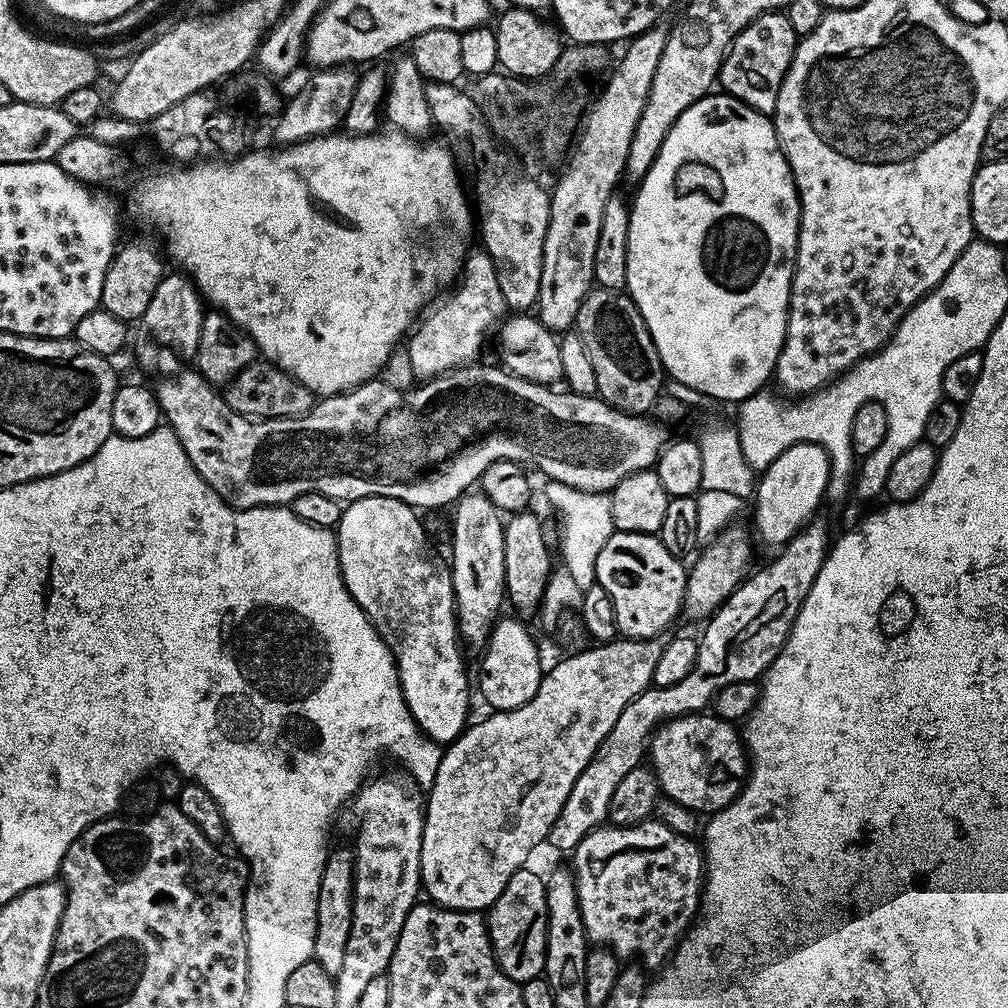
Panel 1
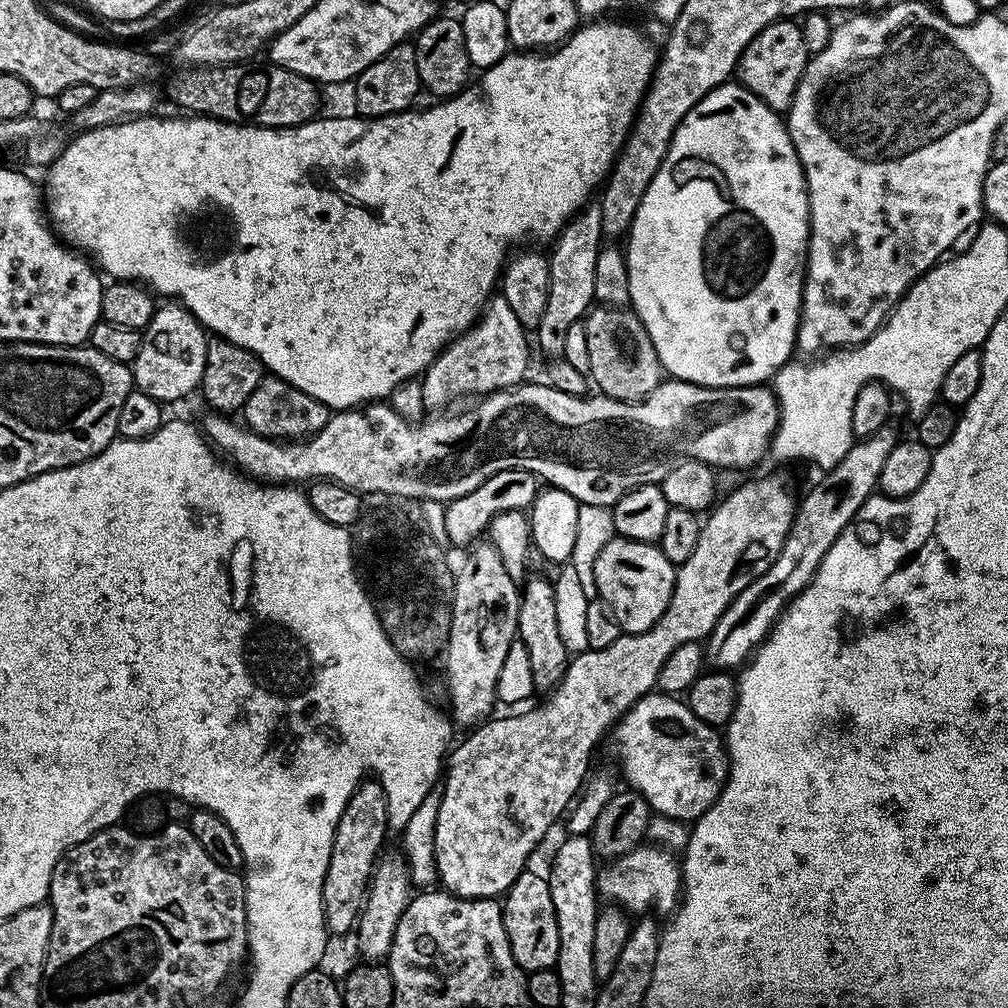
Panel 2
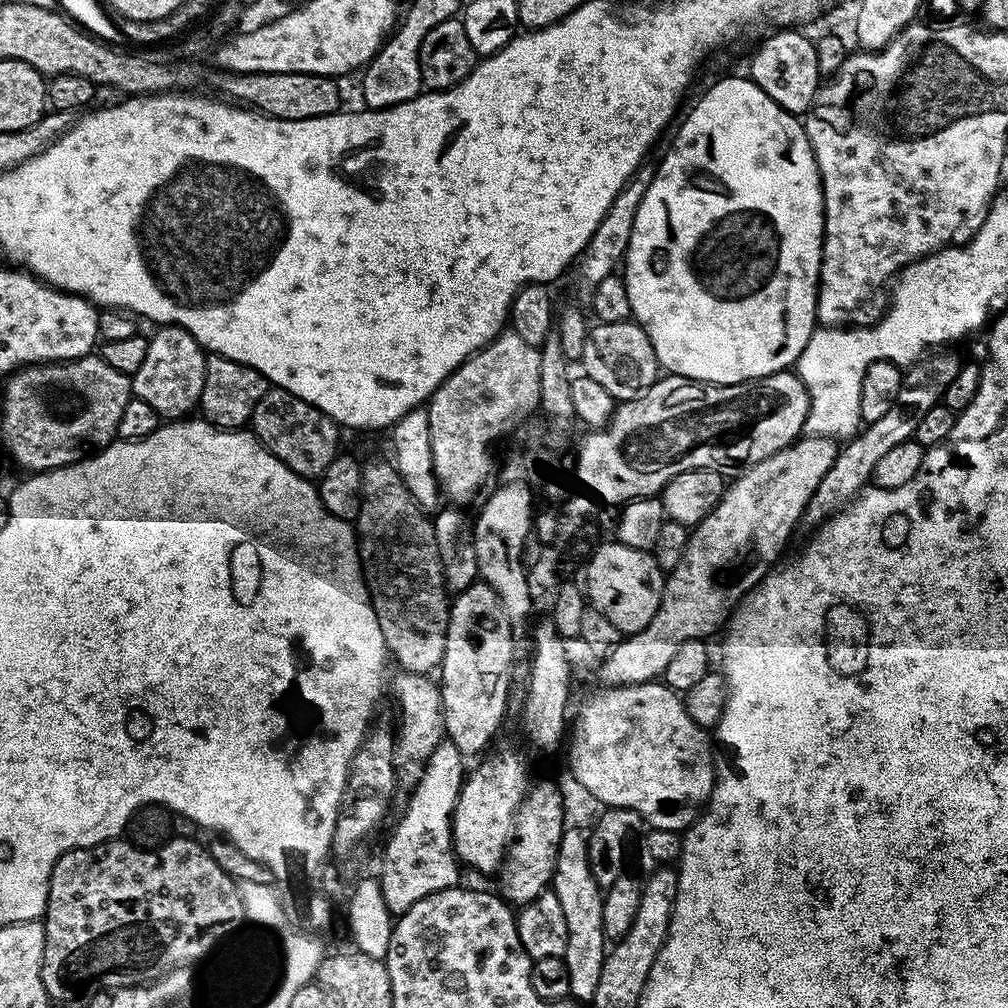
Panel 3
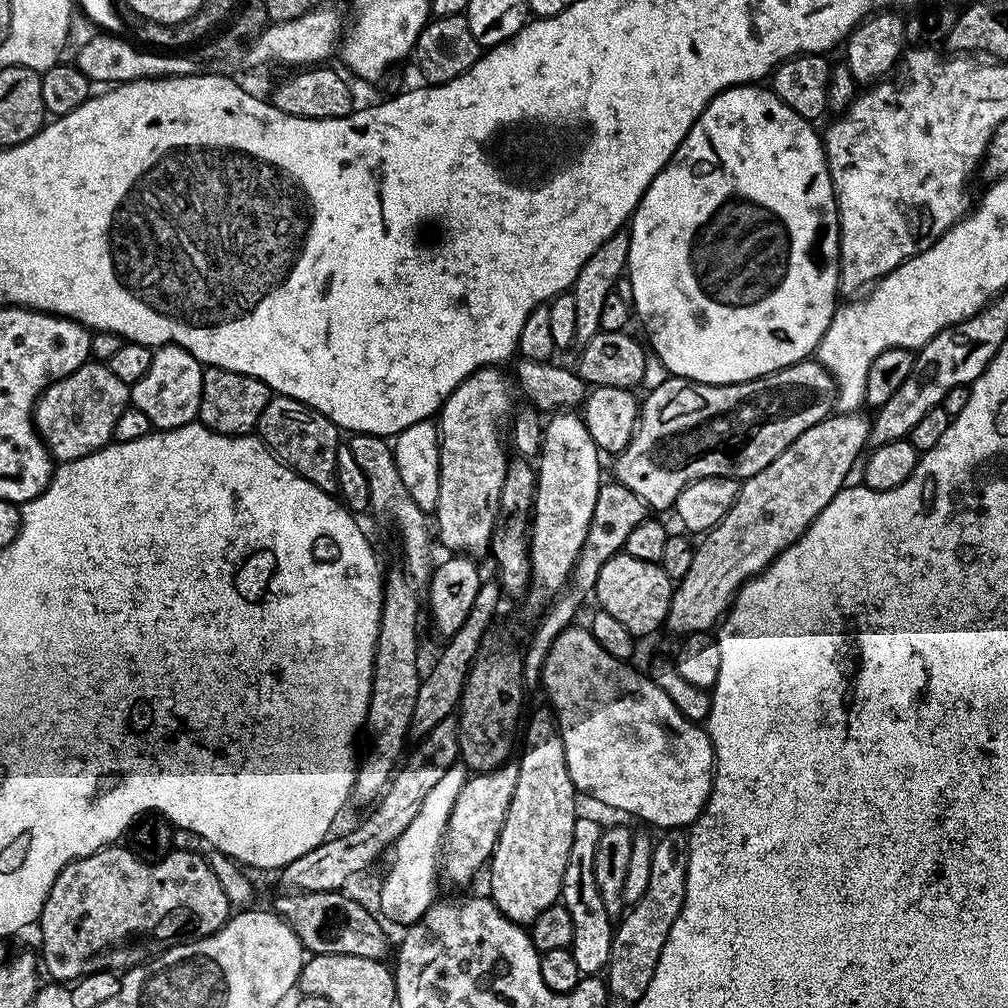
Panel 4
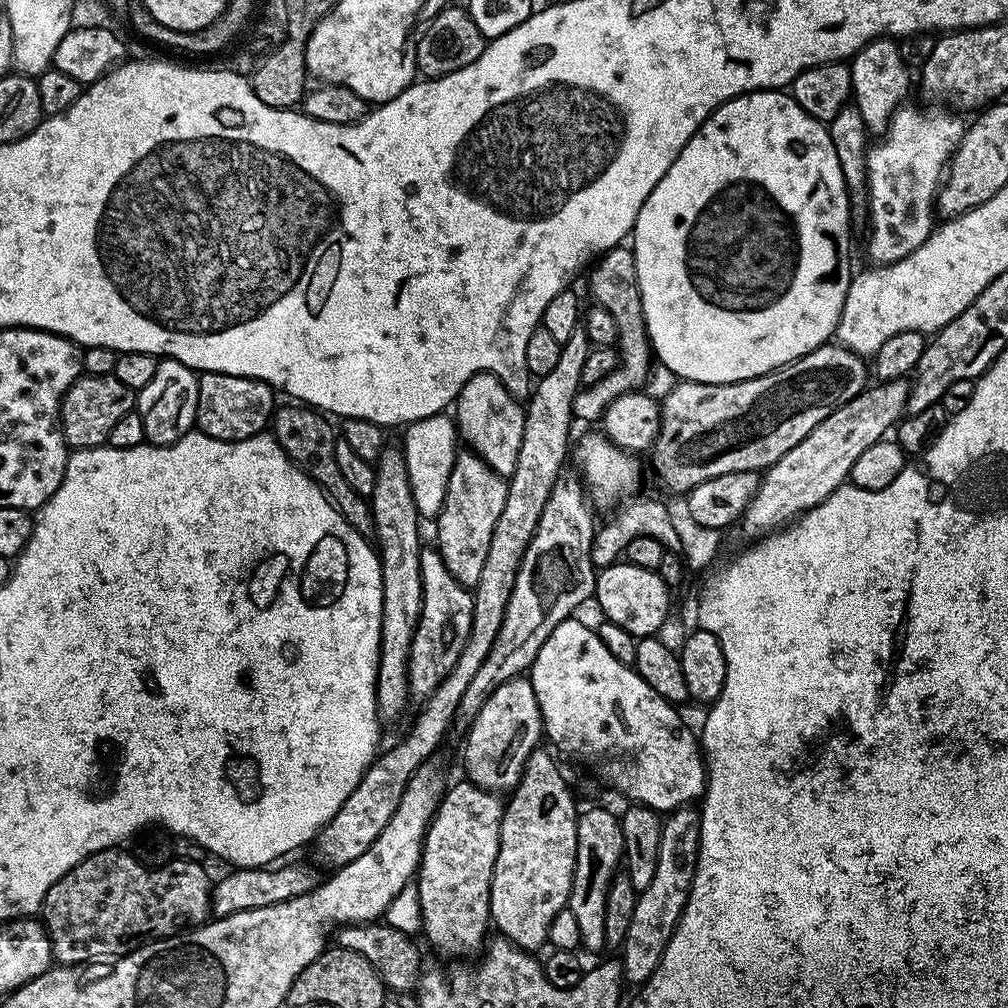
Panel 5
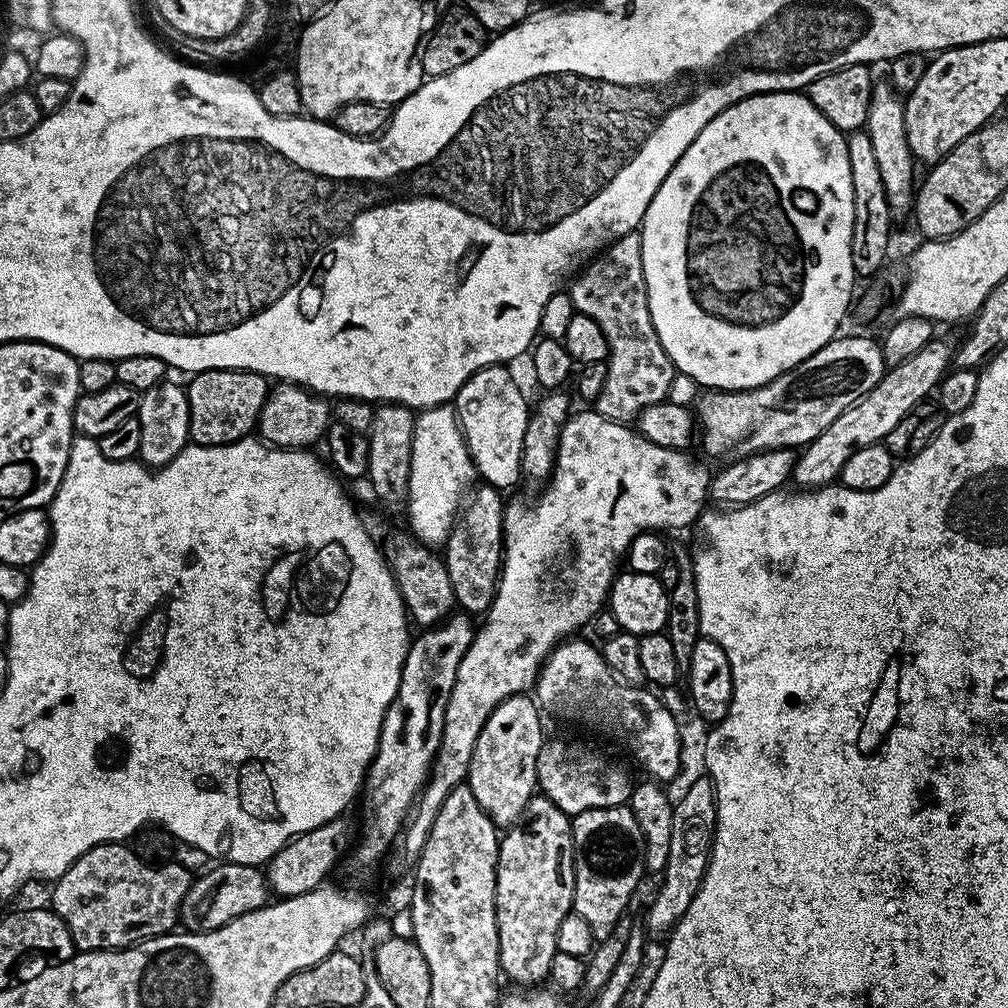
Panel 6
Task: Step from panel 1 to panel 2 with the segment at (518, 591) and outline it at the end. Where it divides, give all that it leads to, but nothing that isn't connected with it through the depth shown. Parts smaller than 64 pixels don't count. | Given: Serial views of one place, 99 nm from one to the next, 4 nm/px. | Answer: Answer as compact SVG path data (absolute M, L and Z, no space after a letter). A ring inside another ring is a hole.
M536 576L533 580L528 578L523 581L516 634L519 643L526 646L526 654L530 654L530 674L534 678L534 689L551 690L557 688L568 668L570 653L562 644L562 637L558 632L555 590L551 579L543 580L542 577Z

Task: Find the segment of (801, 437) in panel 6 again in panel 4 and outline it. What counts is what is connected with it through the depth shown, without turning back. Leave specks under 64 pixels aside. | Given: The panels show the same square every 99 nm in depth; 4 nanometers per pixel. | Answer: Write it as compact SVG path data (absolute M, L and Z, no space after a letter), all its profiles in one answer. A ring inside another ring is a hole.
M815 358L799 360L782 370L741 384L700 384L684 376L669 375L662 386L651 389L647 395L640 405L640 419L636 421L630 442L615 457L614 480L633 491L652 510L673 507L680 491L695 480L730 476L743 482L758 474L758 470L770 466L798 434L827 418L838 400L835 380Z

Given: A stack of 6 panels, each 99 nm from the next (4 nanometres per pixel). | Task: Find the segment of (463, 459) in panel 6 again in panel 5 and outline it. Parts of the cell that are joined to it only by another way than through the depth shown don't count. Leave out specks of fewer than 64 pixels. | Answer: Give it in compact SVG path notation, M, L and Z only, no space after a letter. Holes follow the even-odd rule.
M447 415L428 416L425 420L415 420L407 425L402 443L402 451L408 463L408 473L412 491L416 493L416 506L423 515L435 518L440 515L440 508L446 498L446 482L450 482L450 470L456 461L458 451L457 425Z

